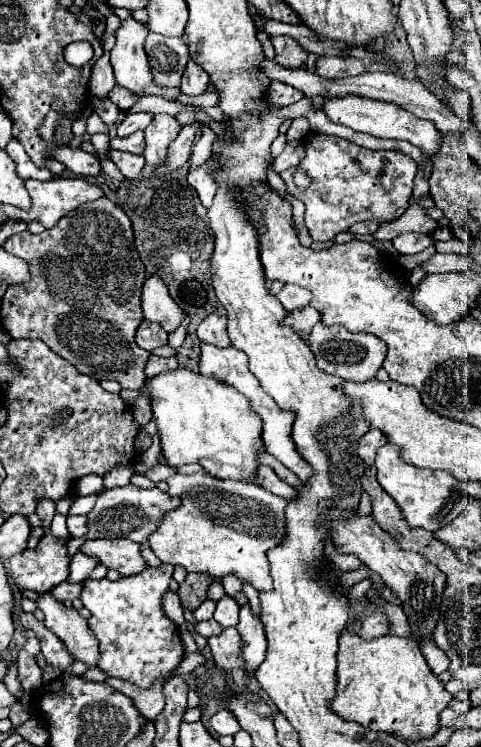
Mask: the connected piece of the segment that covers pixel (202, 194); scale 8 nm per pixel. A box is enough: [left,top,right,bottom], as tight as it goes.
[187,166,217,208]

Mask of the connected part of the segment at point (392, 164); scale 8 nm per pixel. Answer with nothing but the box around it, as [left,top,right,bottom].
[279,134,417,242]

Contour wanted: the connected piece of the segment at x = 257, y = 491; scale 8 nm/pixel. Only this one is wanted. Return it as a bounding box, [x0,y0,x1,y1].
[149,474,287,592]

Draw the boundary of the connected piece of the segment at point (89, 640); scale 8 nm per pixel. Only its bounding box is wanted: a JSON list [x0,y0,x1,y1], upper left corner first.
[37,592,97,668]

